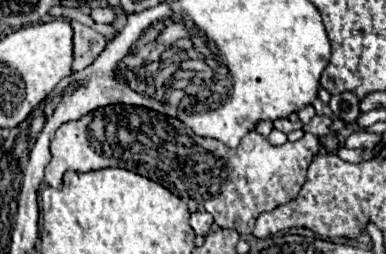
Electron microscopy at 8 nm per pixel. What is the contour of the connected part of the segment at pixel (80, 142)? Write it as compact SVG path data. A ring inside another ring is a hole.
M104 106L94 110L94 114L86 114L82 116L78 122L66 122L56 130L56 136L52 140L52 160L46 166L46 176L44 182L52 188L62 188L62 176L66 170L74 170L74 172L92 172L92 170L102 170L108 166L116 166L116 168L126 168L132 170L140 176L146 176L154 182L160 184L172 184L178 192L178 196L182 196L184 202L188 202L190 212L198 212L198 204L200 210L204 210L204 200L206 194L212 186L216 186L216 224L220 228L228 228L228 230L236 230L238 234L252 234L254 230L254 222L262 212L270 212L282 204L292 202L298 192L304 186L306 180L306 172L308 166L312 164L314 156L318 154L318 140L312 134L304 134L298 142L286 142L282 146L272 146L268 142L266 136L260 136L256 130L248 132L238 148L228 148L218 140L212 138L200 138L196 136L186 124L182 124L178 118L170 118L164 114L158 114L154 110L148 108L140 108L140 106ZM118 120L134 120L134 130L124 132L124 134L134 134L134 140L118 140Z

